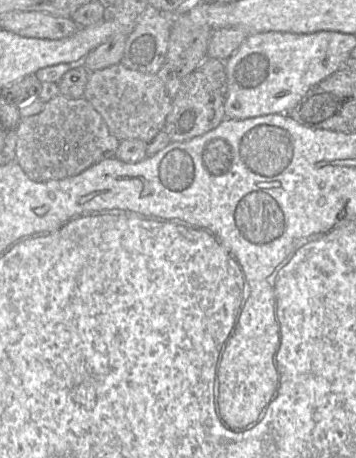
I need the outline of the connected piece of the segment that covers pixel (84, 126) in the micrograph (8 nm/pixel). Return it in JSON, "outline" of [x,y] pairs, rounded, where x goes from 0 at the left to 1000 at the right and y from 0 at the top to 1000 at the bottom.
{"outline":[[[163,205],[101,251],[59,258],[45,279],[45,343],[76,384],[98,397],[171,393],[219,382],[298,347],[326,345],[337,317],[287,253],[236,212],[197,216]]]}

